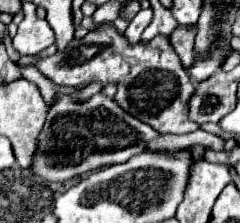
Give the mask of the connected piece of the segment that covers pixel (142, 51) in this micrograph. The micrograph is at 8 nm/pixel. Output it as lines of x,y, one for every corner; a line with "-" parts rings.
101,26
97,32
89,32
85,38
69,42
67,50
53,56
21,56
17,66
35,66
57,86
79,88
89,80
99,80
103,84
117,82
115,102
125,112
147,122
153,130
161,134
187,134
199,130
199,126
187,118
187,102
195,88
167,36
157,36
149,44
139,42
131,46
113,26

